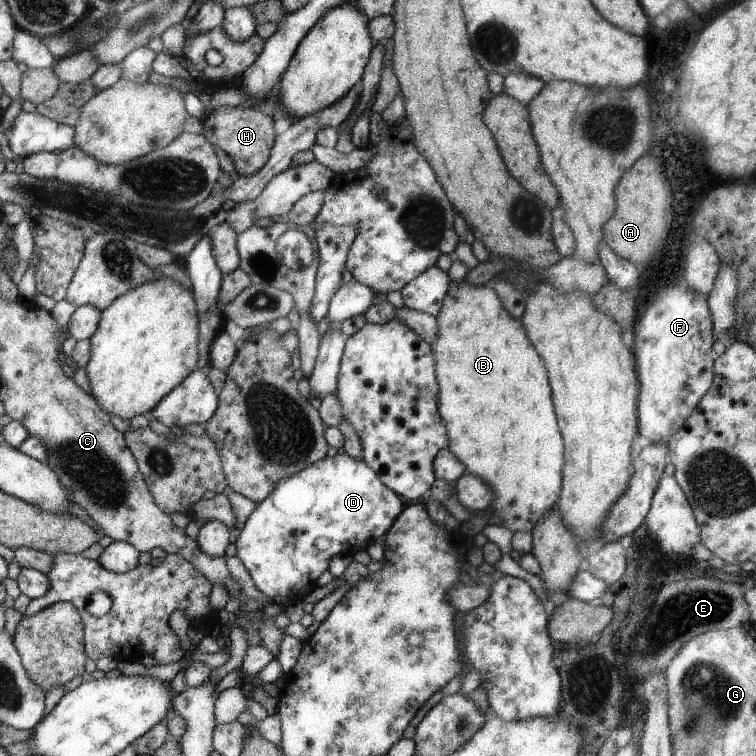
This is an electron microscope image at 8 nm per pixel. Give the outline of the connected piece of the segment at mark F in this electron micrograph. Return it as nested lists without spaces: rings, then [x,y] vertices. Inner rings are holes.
[[[682,282],[674,283],[664,285],[665,292],[659,294],[657,300],[653,298],[645,306],[645,312],[637,320],[635,332],[633,332],[631,352],[638,381],[637,434],[645,436],[651,443],[661,442],[661,440],[667,442],[669,436],[685,424],[685,420],[689,418],[689,414],[701,400],[701,396],[711,386],[712,364],[716,358],[711,350],[711,344],[714,341],[711,330],[713,322],[711,322],[706,298],[689,290],[689,287]]]

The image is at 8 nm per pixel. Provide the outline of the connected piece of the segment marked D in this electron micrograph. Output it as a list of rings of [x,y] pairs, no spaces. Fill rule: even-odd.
[[[336,454],[332,458],[325,456],[317,460],[314,464],[311,464],[308,468],[294,473],[288,478],[279,480],[272,492],[262,502],[256,504],[255,511],[251,512],[247,521],[241,526],[238,535],[233,536],[235,537],[233,543],[237,548],[236,557],[243,563],[258,591],[261,591],[270,602],[275,601],[281,605],[287,605],[302,599],[302,593],[305,590],[316,586],[317,578],[328,570],[328,564],[335,555],[350,553],[356,556],[361,550],[372,544],[376,538],[385,535],[385,532],[391,527],[391,524],[393,524],[395,518],[403,511],[404,507],[405,503],[400,497],[381,484],[375,472],[372,472],[371,468],[368,468],[362,460],[349,458],[345,454],[341,454],[341,456]]]

